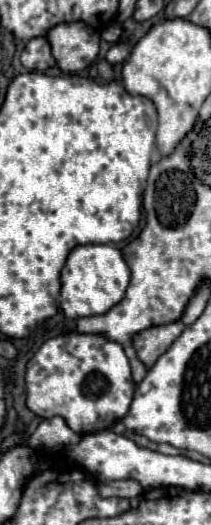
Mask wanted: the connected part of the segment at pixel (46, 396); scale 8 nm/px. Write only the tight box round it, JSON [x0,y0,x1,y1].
[24,333,136,435]

